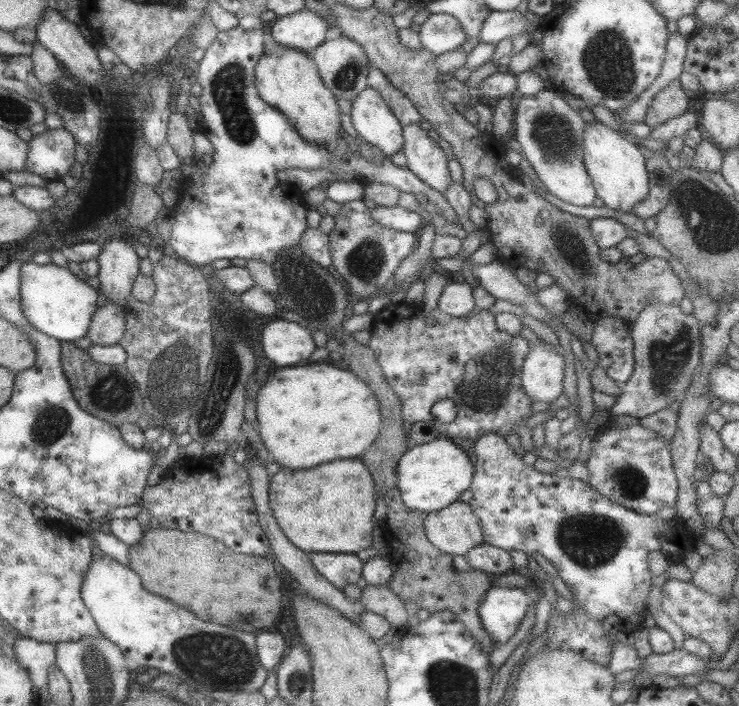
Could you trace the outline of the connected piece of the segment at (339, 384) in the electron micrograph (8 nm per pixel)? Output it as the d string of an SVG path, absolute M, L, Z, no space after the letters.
M331 362L276 370L276 376L270 378L257 391L256 402L255 425L265 447L270 450L278 464L292 470L314 468L322 462L362 456L382 430L379 402L373 390L363 380L356 378L352 371L337 368Z

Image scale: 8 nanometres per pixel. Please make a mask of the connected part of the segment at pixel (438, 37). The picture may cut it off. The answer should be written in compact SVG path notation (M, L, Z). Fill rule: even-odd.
M444 12L430 13L429 18L420 26L419 38L422 47L437 56L444 52L458 50L467 44L467 35L460 22Z

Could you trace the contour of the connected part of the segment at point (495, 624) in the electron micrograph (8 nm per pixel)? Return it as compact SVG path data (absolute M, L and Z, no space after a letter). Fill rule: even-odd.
M492 586L479 608L479 614L484 630L493 642L504 644L516 634L531 603L531 598L522 588Z

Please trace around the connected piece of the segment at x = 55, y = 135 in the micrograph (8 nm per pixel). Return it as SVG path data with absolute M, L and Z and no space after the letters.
M48 129L30 140L25 168L47 180L60 180L77 162L76 143L67 129Z

